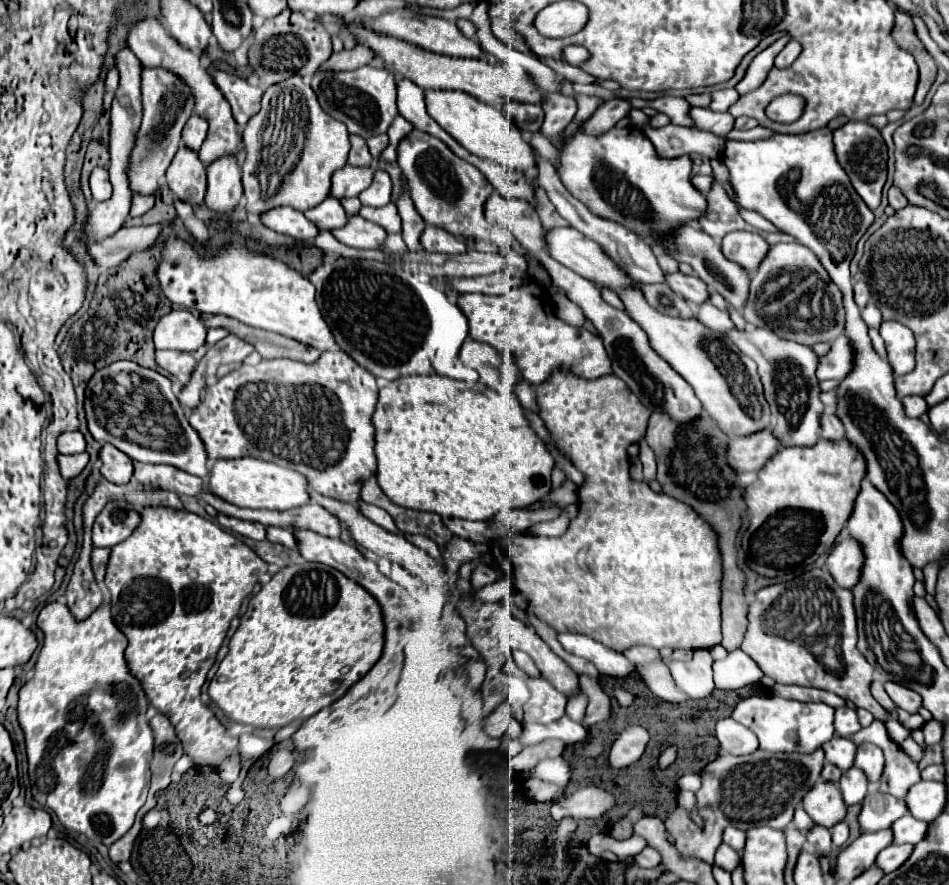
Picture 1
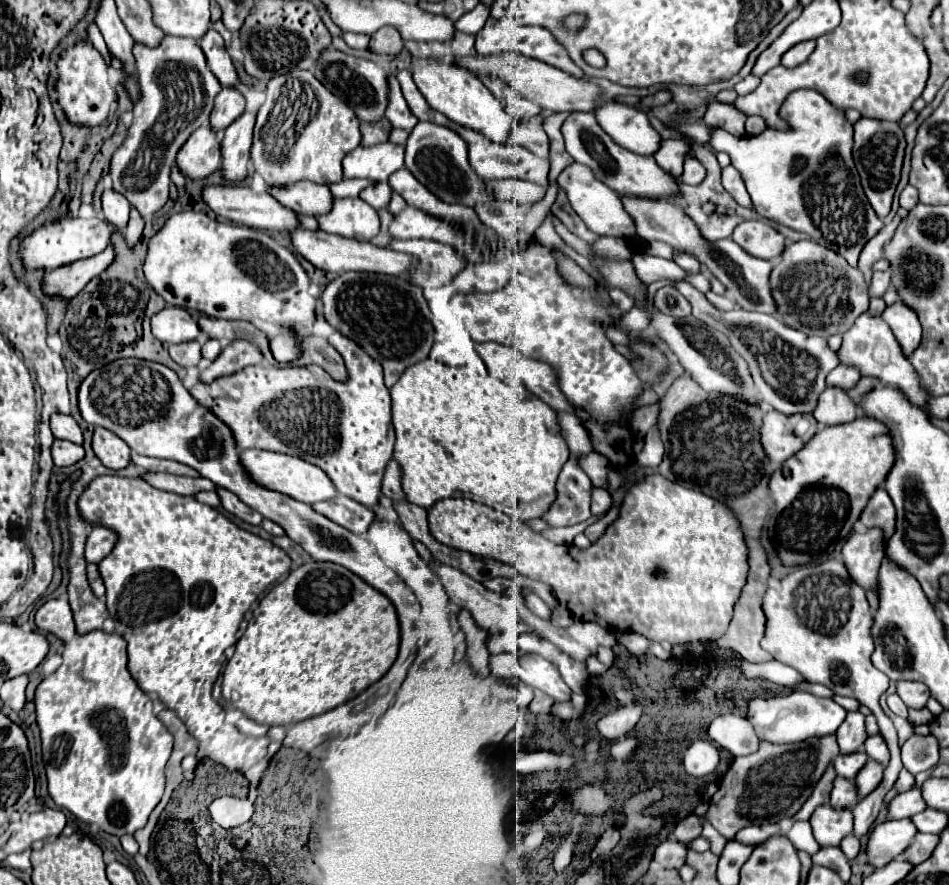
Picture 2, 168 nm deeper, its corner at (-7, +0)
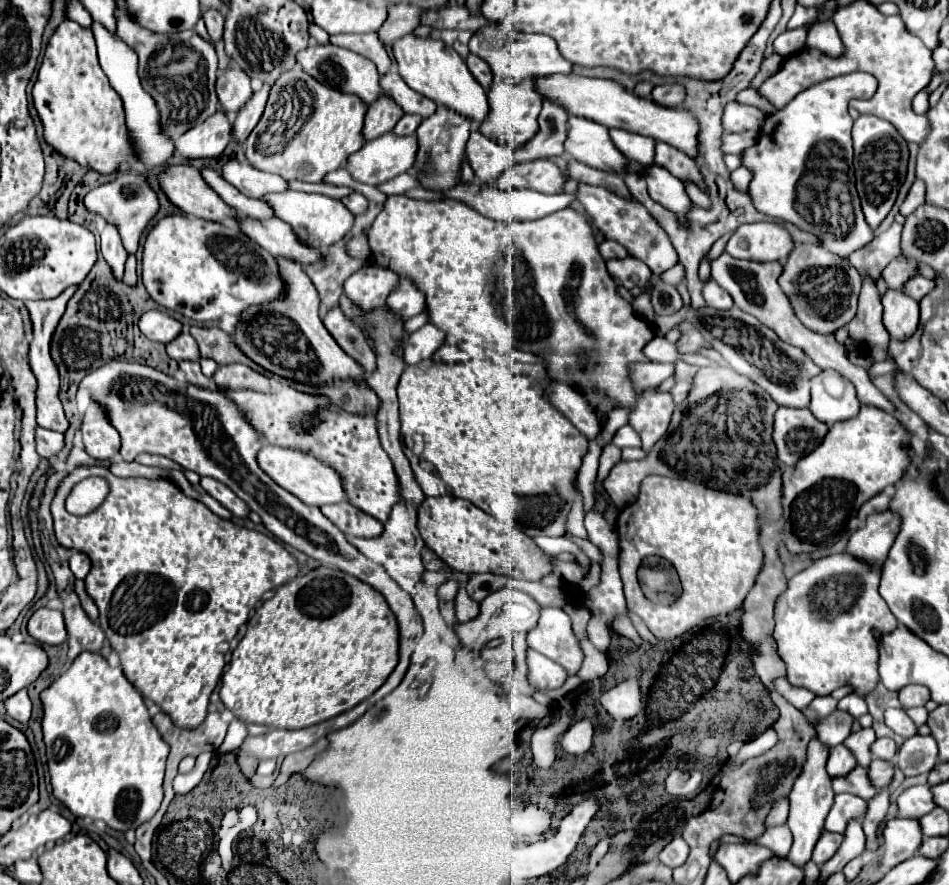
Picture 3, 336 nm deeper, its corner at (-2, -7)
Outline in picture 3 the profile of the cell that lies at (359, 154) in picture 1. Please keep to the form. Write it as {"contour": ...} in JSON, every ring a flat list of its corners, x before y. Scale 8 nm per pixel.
{"contour":[[379,96,379,102,371,104,365,114,363,140,369,142,373,138,379,138,379,136,391,132,401,116,403,116,403,110,399,110,399,106,393,100]]}

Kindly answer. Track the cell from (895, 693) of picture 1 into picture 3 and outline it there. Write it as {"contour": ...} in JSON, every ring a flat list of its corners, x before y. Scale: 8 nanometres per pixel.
{"contour":[[909,684,903,690,899,690,899,702,905,710,915,708,915,706,925,706,927,700,929,700,929,690,925,686]]}

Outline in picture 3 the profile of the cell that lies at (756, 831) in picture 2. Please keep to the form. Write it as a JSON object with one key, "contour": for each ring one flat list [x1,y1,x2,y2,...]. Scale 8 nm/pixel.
{"contour":[[779,800,779,802,773,806,773,814,767,816,765,828,781,826,781,824,787,822,787,818,789,818,789,802,787,802,787,800]]}

